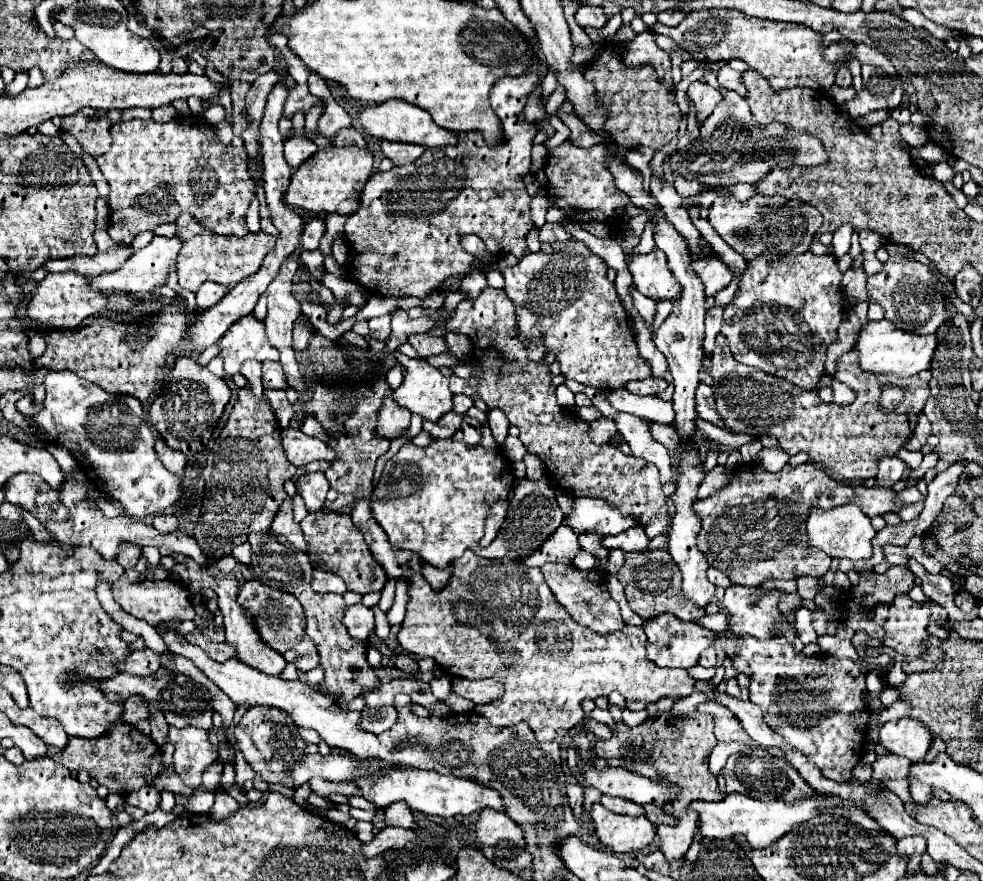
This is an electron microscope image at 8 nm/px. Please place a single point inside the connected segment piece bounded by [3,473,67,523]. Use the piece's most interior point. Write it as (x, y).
(27, 490)

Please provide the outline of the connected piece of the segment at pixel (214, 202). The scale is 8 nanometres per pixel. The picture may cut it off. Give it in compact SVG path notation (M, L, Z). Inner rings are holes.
M185 115L185 117L175 117L175 119L169 121L169 123L155 123L153 119L147 119L147 121L143 121L143 119L131 119L131 121L127 121L127 123L115 123L115 125L111 127L111 137L113 137L113 145L111 145L109 153L97 157L97 165L99 165L99 169L101 169L101 173L103 173L103 177L105 177L105 181L109 183L109 189L111 189L111 191L109 191L111 223L109 223L107 231L109 231L109 235L111 235L113 241L123 241L123 243L131 245L131 241L133 241L133 237L135 237L137 233L141 233L141 231L153 231L153 229L155 229L157 225L161 225L161 223L173 223L183 211L191 213L203 227L213 229L213 231L219 233L219 235L239 235L239 237L241 237L241 235L247 235L247 233L249 233L249 229L247 229L247 225L245 225L245 213L247 213L247 207L249 207L251 199L255 197L255 183L253 183L253 179L249 177L249 173L247 173L247 161L245 161L245 159L247 159L247 153L245 153L243 147L223 145L223 143L219 141L215 129L213 129L211 125L205 125L205 119L203 119L203 117L199 117L199 115Z

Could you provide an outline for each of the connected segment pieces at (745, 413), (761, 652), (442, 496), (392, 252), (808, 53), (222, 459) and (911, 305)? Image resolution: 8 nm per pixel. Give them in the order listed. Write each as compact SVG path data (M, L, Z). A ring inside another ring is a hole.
M719 333L715 341L717 349L713 349L713 355L705 357L711 361L711 389L723 427L731 433L747 433L751 437L775 437L781 449L789 455L805 451L813 465L821 467L841 483L859 483L875 477L879 459L885 455L895 455L913 435L917 417L923 411L925 399L929 395L929 387L921 379L919 385L915 379L887 379L887 383L903 387L905 399L895 405L891 413L881 411L879 399L883 391L881 383L885 383L885 379L873 377L871 373L861 373L861 369L857 369L857 355L847 351L837 359L837 371L833 377L851 387L857 397L849 405L823 403L817 389L807 391L757 367L737 363L735 357L725 349L723 333Z
M725 635L725 653L733 657L735 669L751 677L751 701L759 705L763 711L765 723L777 731L779 719L789 717L791 723L799 719L799 715L825 713L825 711L841 711L851 713L861 709L863 691L865 691L865 675L867 671L855 665L851 659L837 657L805 657L793 651L793 645L785 641L785 637L773 637L767 641L757 641L753 637L745 637L741 649L735 649L735 641ZM783 667L793 667L789 677L783 677Z
M483 423L481 443L475 447L451 439L437 439L427 447L417 447L411 441L405 441L405 445L383 467L381 479L371 495L371 511L375 521L387 533L393 549L409 549L421 555L429 565L445 569L453 559L461 557L465 549L477 545L483 537L483 525L491 505L497 501L507 501L513 483L513 465L503 457L489 425Z
M543 61L533 65L533 73L525 77L503 77L497 81L491 93L491 107L503 123L505 131L505 145L497 145L497 149L487 149L485 143L475 143L473 135L465 137L459 133L459 141L447 147L427 147L425 153L405 165L393 167L385 173L373 173L373 177L365 183L361 195L361 209L347 217L345 221L345 241L349 247L349 263L347 269L353 275L353 281L367 285L369 293L389 297L389 295L415 295L419 299L429 297L441 283L455 275L467 275L479 267L475 267L475 255L461 251L459 239L461 235L475 233L485 243L485 253L499 261L507 253L515 257L525 255L525 235L533 229L533 221L529 215L529 201L531 197L525 191L523 177L529 173L531 167L531 147L533 137L537 135L539 127L529 125L523 115L525 107L525 93L535 89L537 81L543 79L547 73L547 65Z
M735 9L693 11L687 13L687 17L677 27L665 27L661 23L655 23L651 31L675 39L687 51L703 53L713 63L741 59L745 65L749 65L753 71L765 77L775 93L793 87L827 91L835 83L835 73L841 67L849 67L849 63L855 59L853 41L839 41L837 45L843 51L843 57L837 61L827 61L823 51L829 45L823 45L823 33L807 25L789 25L789 23L749 17Z
M249 385L239 389L223 431L217 439L213 439L213 445L207 451L203 467L205 491L201 517L191 533L209 557L221 559L229 555L235 545L245 543L251 531L269 529L277 509L287 499L283 483L295 475L295 467L285 461L285 453L281 453L281 445L277 445L281 439L279 433L281 429L271 411L269 399L265 395L257 397Z
M903 255L889 257L883 271L867 279L867 293L871 301L885 309L887 321L891 321L897 329L913 335L931 335L937 331L937 325L949 319L945 313L945 295L933 281L929 267Z

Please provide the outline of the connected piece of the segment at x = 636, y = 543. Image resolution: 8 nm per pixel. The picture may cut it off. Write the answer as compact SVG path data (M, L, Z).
M641 525L603 539L603 547L621 549L621 551L645 551L647 545L649 545L649 537L645 535L645 529L641 529Z

